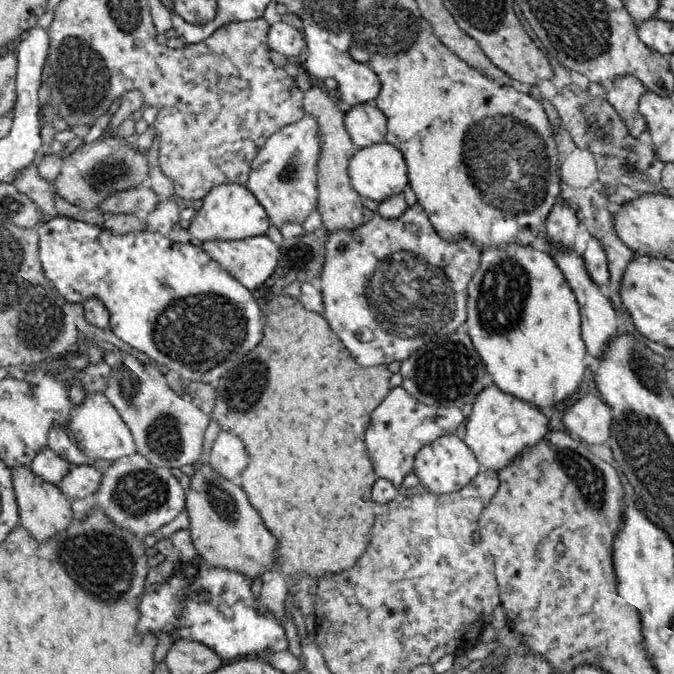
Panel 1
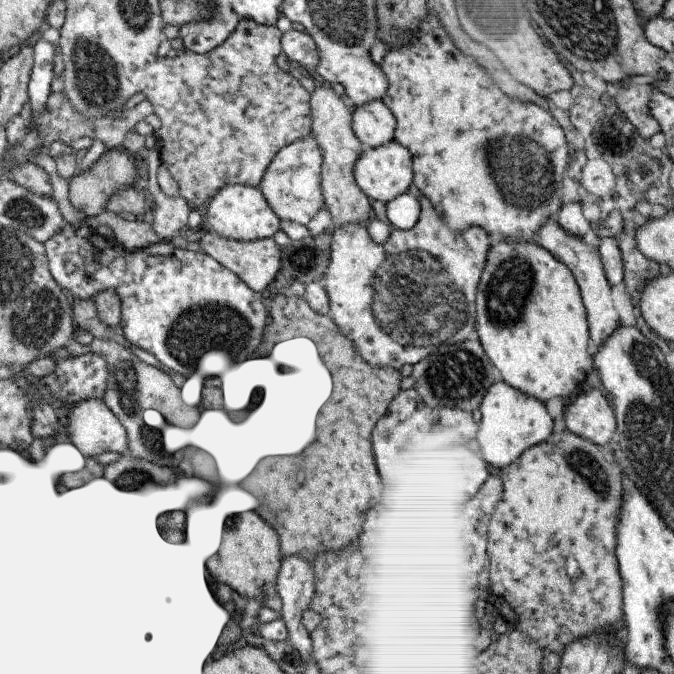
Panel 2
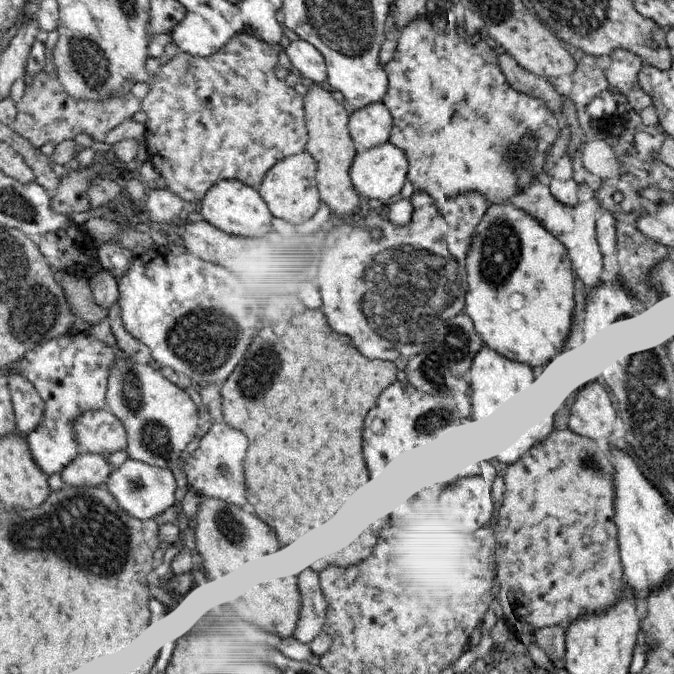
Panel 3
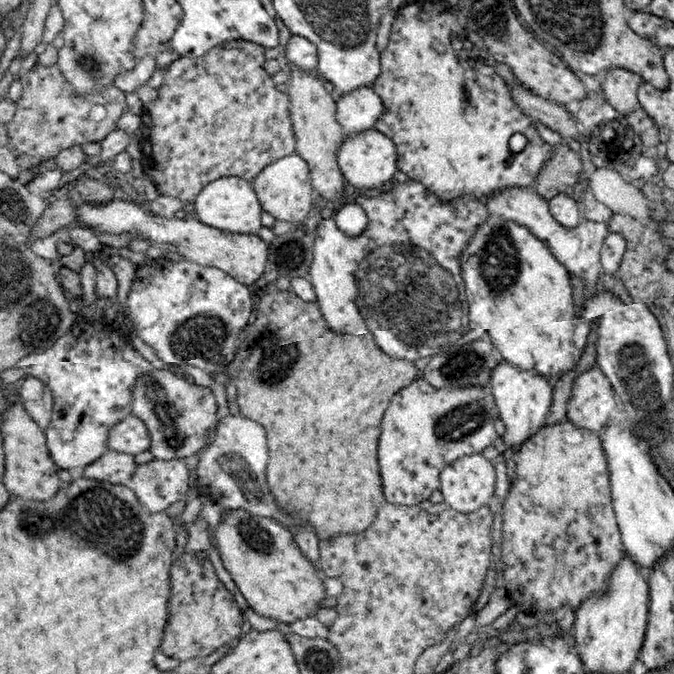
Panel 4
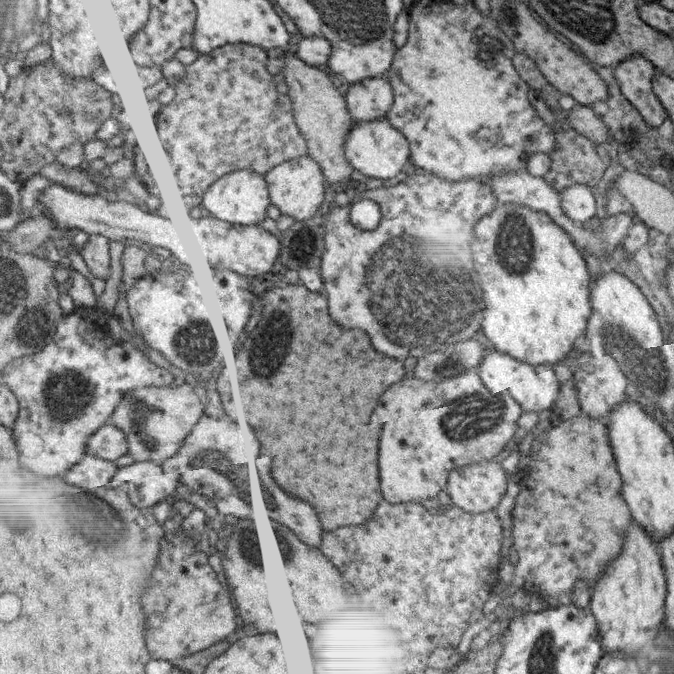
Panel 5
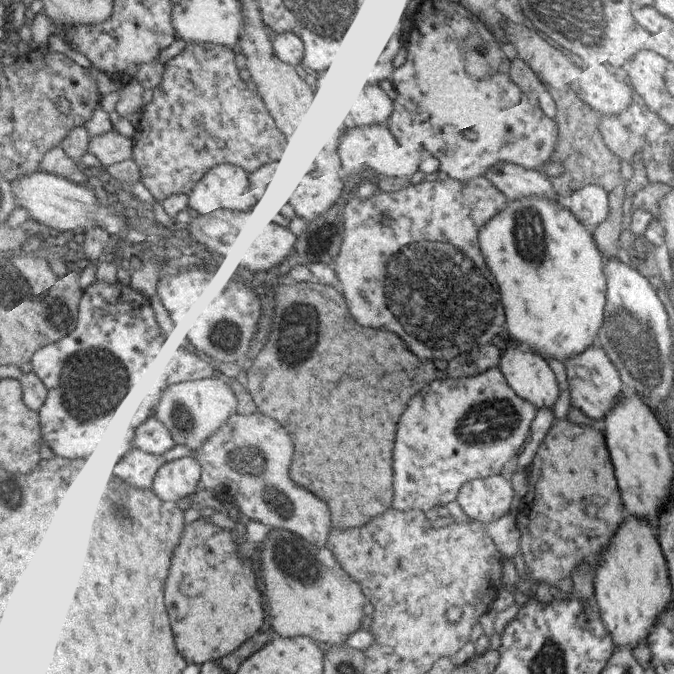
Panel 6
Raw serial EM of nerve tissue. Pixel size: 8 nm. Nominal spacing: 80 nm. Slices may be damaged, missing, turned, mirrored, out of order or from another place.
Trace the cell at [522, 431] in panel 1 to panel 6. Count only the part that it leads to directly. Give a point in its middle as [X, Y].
[528, 375]

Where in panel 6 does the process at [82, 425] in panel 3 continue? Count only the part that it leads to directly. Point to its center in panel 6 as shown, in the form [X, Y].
[153, 438]

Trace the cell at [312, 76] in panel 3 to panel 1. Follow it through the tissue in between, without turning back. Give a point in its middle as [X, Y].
[283, 38]

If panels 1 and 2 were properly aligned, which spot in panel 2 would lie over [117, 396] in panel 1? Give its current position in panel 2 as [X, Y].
[108, 391]

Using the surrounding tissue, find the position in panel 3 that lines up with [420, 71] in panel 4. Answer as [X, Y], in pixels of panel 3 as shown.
[429, 79]

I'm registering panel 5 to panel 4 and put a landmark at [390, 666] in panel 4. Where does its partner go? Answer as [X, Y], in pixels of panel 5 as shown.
[401, 661]

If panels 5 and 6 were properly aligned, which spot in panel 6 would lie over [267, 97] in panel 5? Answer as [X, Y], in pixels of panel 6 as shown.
[244, 94]

